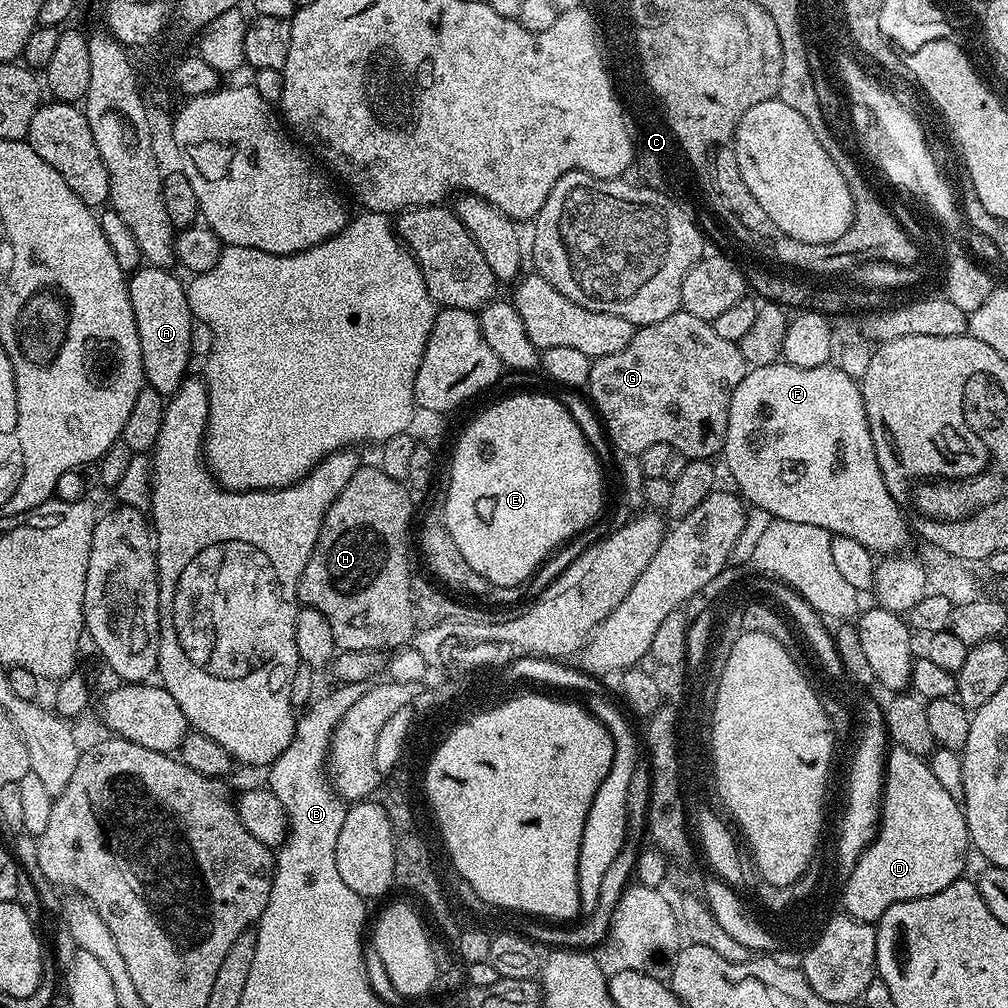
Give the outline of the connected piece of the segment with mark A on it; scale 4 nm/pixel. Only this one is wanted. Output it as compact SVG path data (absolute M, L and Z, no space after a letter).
M141 266L128 276L130 306L134 310L134 322L138 326L138 342L142 346L142 366L147 387L169 397L180 388L180 383L189 375L188 363L192 360L192 324L194 317L188 305L188 290L185 281L167 268Z

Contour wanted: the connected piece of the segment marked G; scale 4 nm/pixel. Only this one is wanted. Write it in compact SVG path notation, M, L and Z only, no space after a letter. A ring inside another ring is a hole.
M681 310L662 322L637 327L634 338L618 354L595 357L586 392L592 395L592 404L613 446L624 452L620 454L639 454L654 442L666 442L689 460L712 460L724 451L730 398L749 370L739 344L719 336L711 322Z

